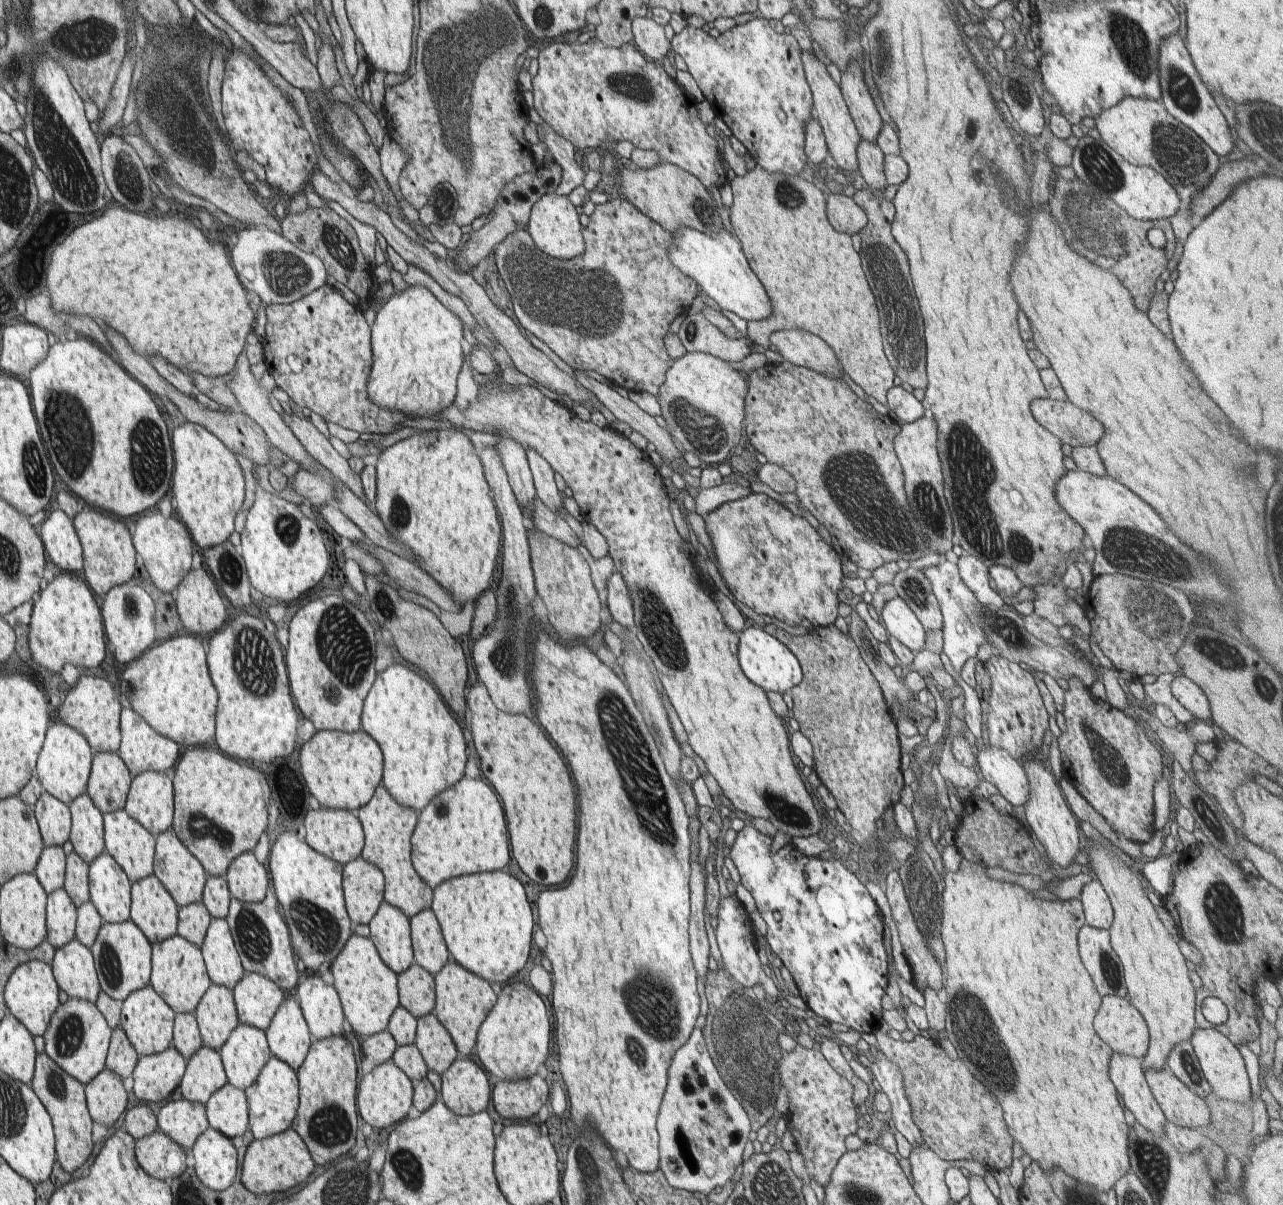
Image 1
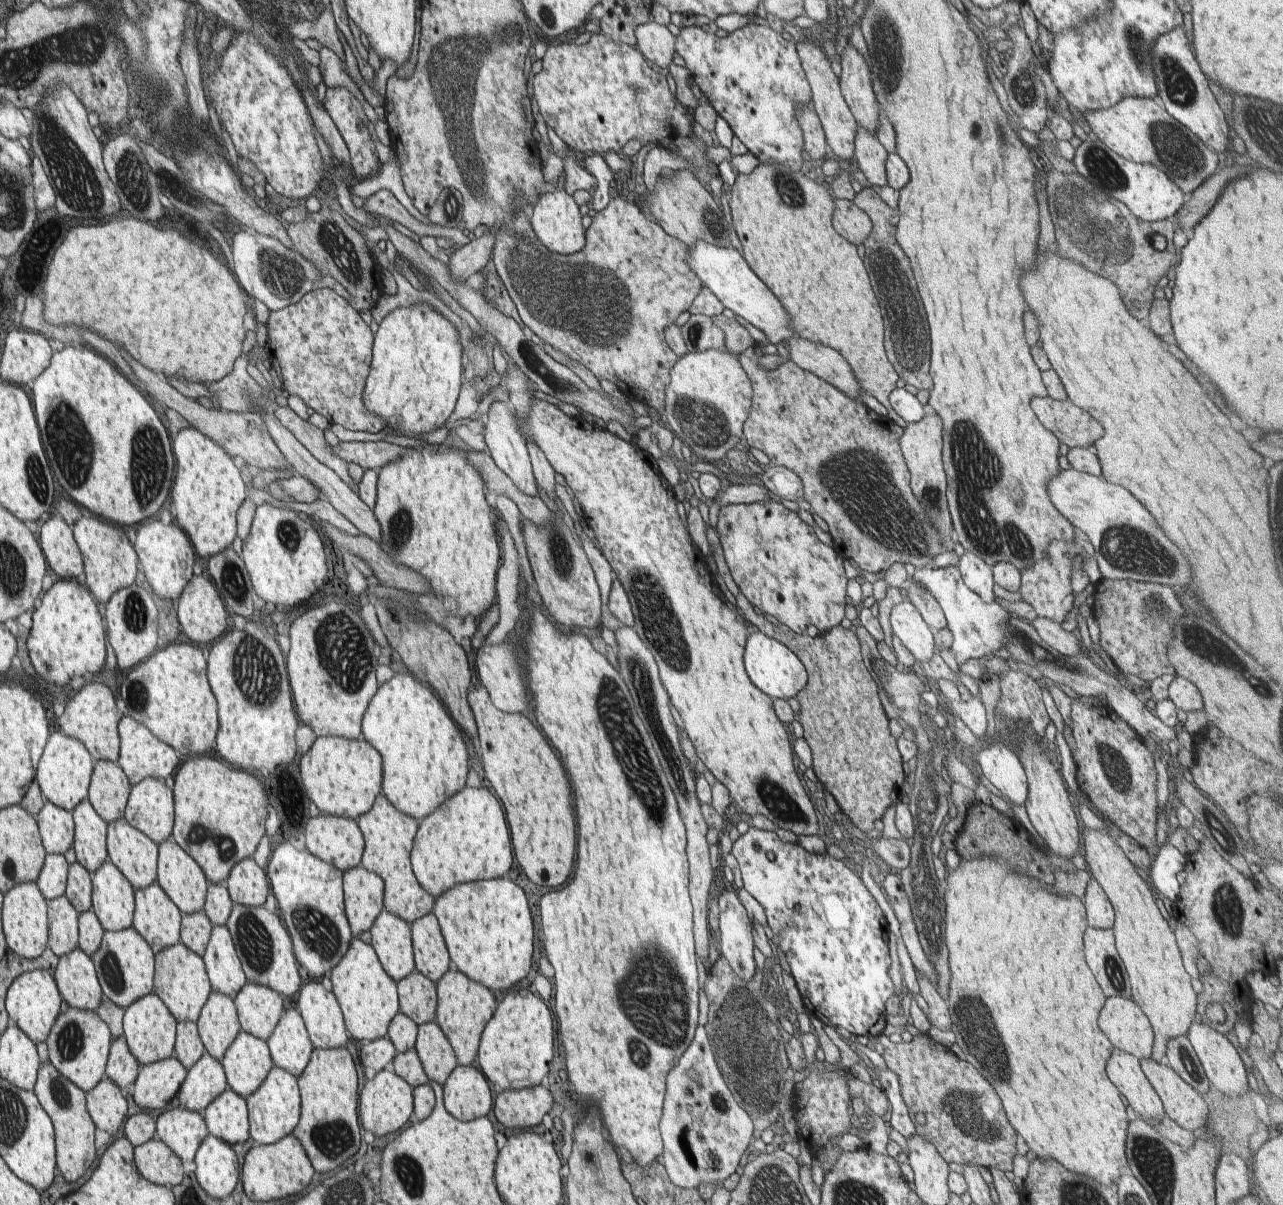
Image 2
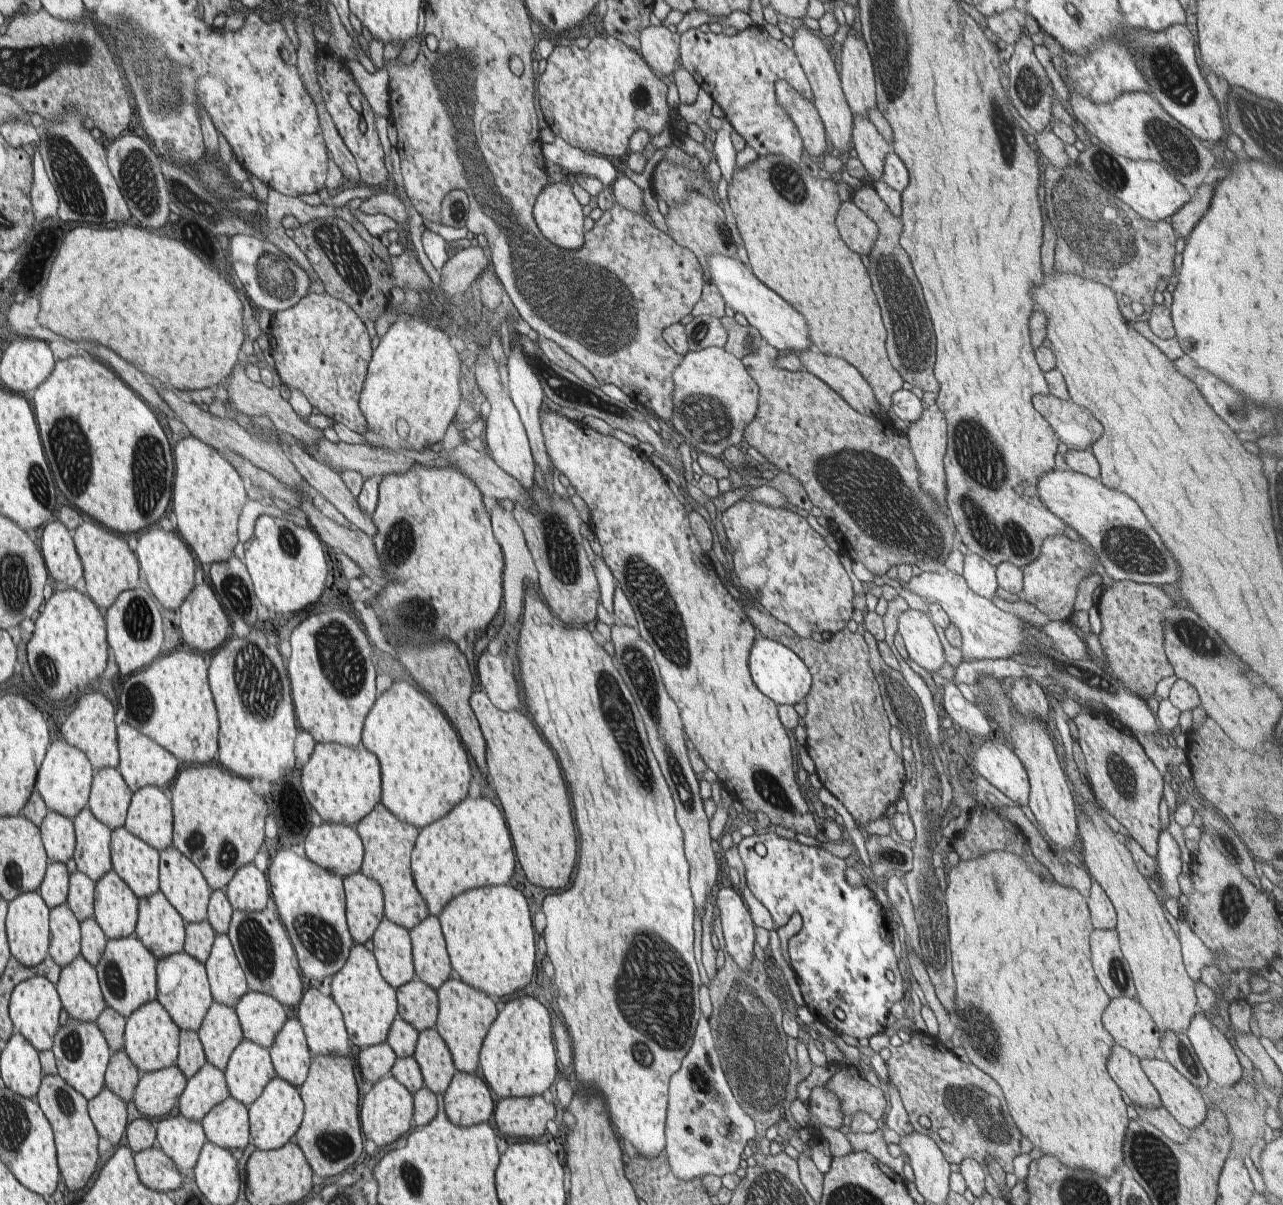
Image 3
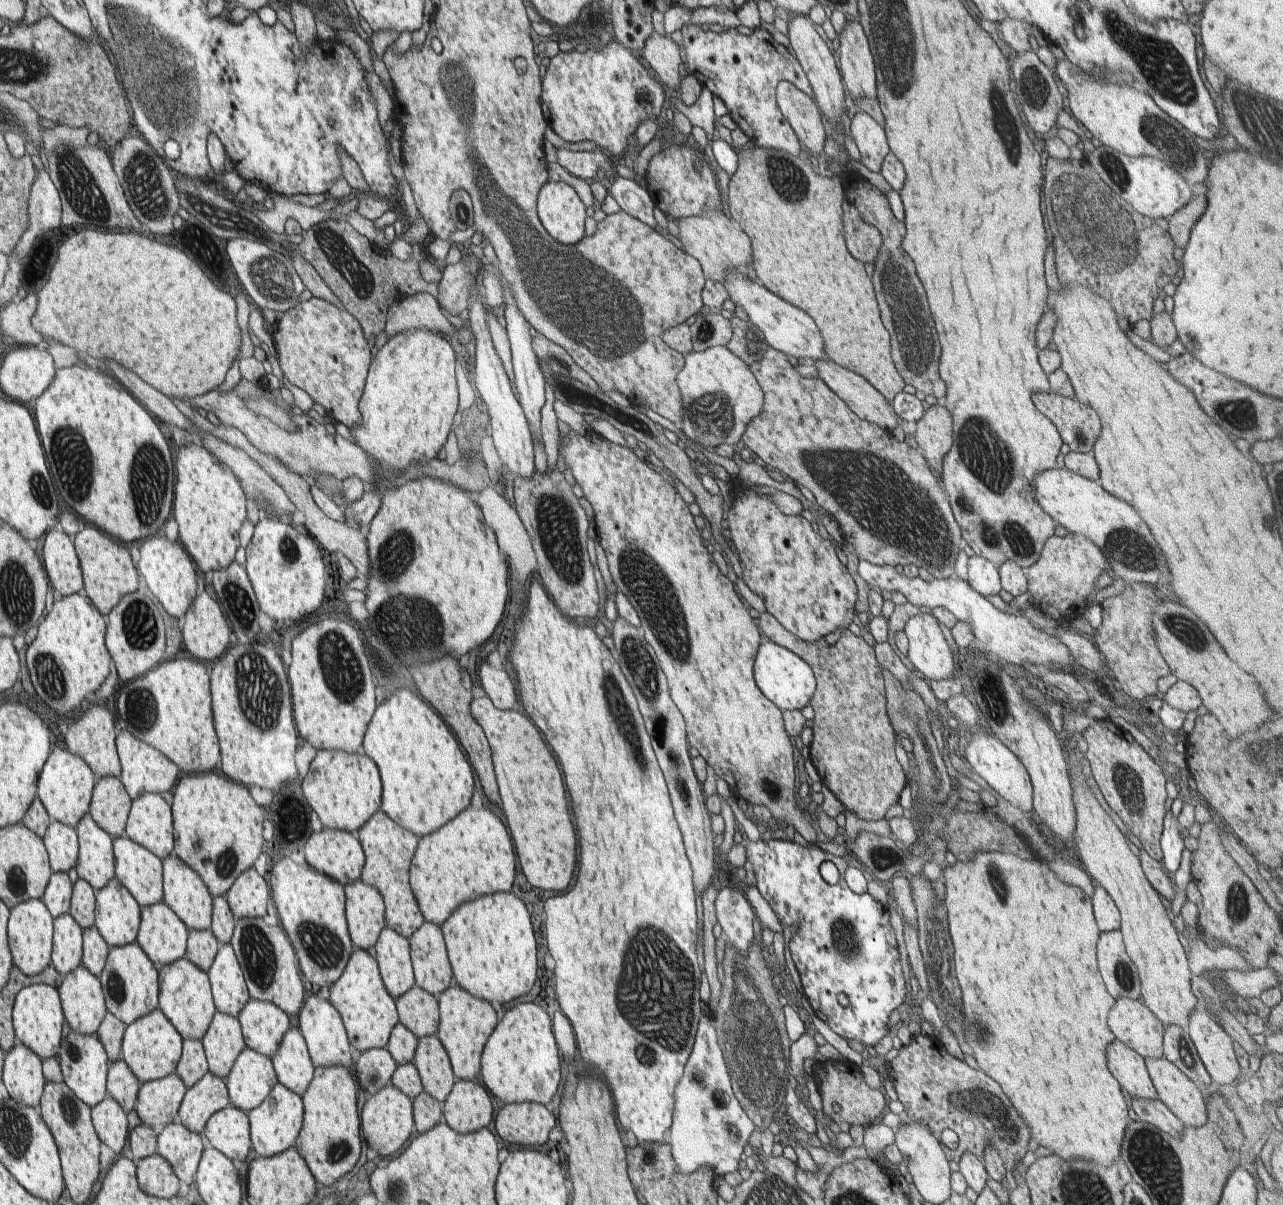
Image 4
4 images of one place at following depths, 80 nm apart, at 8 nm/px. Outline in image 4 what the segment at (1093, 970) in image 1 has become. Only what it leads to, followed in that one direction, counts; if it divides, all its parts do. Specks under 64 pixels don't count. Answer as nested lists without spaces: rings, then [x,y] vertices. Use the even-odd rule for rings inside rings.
[[[1121,930],[1102,932],[1097,943],[1097,960],[1108,992],[1120,998],[1141,1000],[1139,971],[1126,953]]]

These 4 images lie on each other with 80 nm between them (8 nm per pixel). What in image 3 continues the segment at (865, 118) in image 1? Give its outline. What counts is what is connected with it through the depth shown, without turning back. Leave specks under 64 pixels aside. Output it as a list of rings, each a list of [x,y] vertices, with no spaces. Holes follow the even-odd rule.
[[[851,28],[847,33],[843,45],[839,48],[840,55],[840,80],[847,103],[854,115],[868,116],[870,109],[877,106],[875,72],[872,57],[863,35]]]

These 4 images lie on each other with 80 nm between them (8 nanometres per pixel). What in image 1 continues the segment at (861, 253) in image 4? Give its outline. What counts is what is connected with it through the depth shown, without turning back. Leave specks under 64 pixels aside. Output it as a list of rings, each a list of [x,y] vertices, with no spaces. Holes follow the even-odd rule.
[[[831,194],[827,199],[829,223],[839,233],[860,234],[868,224],[866,213],[856,204],[853,197]]]

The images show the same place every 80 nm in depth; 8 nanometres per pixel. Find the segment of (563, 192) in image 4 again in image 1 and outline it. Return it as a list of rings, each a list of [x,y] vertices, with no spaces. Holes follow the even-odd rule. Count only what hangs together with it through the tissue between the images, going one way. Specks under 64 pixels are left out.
[[[548,193],[533,204],[525,234],[534,238],[544,256],[574,258],[585,249],[584,228],[578,218],[576,207],[572,205],[568,195]]]

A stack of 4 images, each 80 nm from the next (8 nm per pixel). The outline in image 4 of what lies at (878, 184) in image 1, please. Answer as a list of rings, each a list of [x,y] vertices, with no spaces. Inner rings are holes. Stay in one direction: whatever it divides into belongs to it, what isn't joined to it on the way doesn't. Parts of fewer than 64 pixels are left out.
[[[853,111],[852,137],[860,150],[861,163],[870,171],[878,173],[884,158],[891,153],[885,129],[863,111]]]

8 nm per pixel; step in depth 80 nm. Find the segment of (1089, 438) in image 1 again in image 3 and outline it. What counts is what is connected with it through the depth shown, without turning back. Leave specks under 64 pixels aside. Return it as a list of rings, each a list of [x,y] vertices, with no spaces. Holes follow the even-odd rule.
[[[1048,392],[1034,395],[1032,404],[1068,449],[1084,451],[1102,436],[1102,423],[1086,407],[1071,399],[1056,398]]]

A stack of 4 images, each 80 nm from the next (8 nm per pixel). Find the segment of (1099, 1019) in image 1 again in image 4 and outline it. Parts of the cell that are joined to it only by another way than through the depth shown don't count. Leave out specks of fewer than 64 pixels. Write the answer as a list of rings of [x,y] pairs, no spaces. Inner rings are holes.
[[[1120,998],[1107,1022],[1119,1042],[1144,1058],[1162,1059],[1165,1027],[1142,1000]]]

